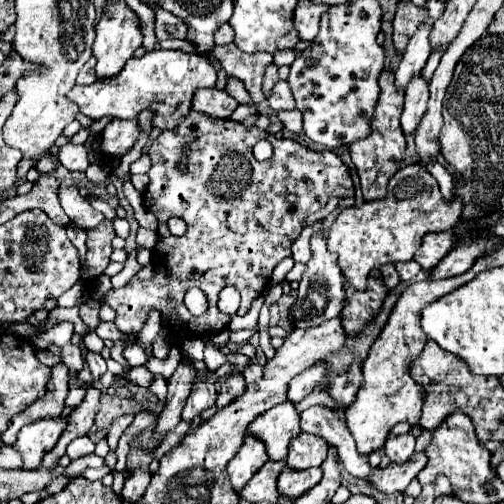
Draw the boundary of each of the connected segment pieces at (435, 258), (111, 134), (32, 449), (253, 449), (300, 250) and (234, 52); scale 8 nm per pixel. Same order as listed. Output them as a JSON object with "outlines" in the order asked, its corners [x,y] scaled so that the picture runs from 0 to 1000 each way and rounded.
{"outlines":[[[[897,456],[845,464],[845,472],[837,476],[837,488],[833,488],[829,504],[821,508],[821,516],[825,516],[845,540],[853,540],[897,492],[901,492],[901,460],[897,460]]],[[[226,234],[218,246],[210,246],[210,254],[198,266],[202,306],[238,313],[254,298],[266,294],[278,270],[282,270],[282,250],[274,246],[274,238],[230,238]]],[[[87,829],[60,845],[48,845],[36,857],[36,873],[28,889],[44,901],[44,929],[71,933],[83,925],[83,909],[91,897],[107,889],[119,861],[131,849],[131,829]]],[[[488,865],[480,889],[452,917],[452,929],[448,929],[460,968],[468,976],[480,972],[480,964],[488,964],[488,956],[496,956],[496,948],[524,925],[528,913],[532,913],[532,905],[528,905],[524,881],[512,869]]],[[[639,437],[627,440],[627,444],[607,448],[607,452],[599,456],[595,472],[583,480],[583,488],[579,488],[579,512],[583,512],[583,520],[599,520],[599,524],[607,524],[607,520],[615,516],[615,472],[619,472],[623,460],[643,460],[643,452],[639,452]]],[[[464,87],[429,91],[425,99],[417,99],[417,107],[425,107],[425,115],[437,119],[440,135],[448,135],[452,151],[468,151],[484,163],[488,179],[496,183],[496,190],[508,206],[524,202],[520,159],[524,159],[524,143],[528,143],[532,127],[540,123],[536,107],[528,107],[528,103],[484,107]]]]}

